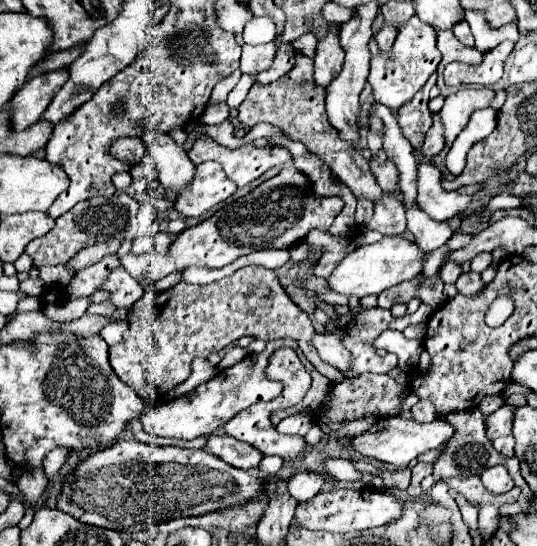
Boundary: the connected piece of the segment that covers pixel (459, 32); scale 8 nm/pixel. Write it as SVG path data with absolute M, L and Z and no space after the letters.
M461 22L461 24L455 24L453 28L457 40L463 44L463 46L473 46L473 34L471 34L471 28L467 22Z

